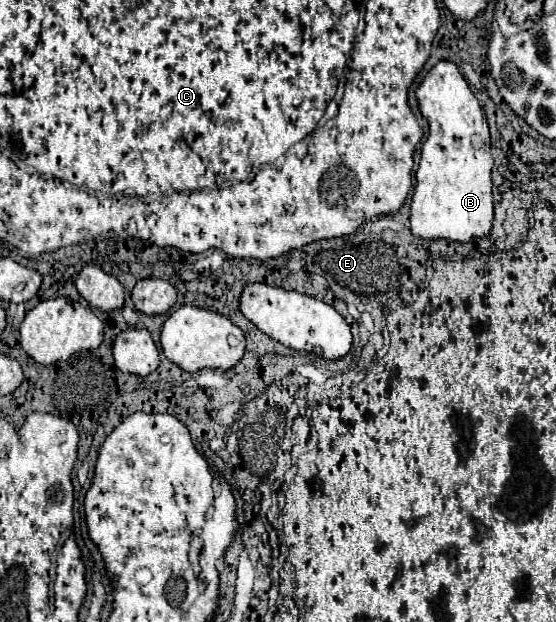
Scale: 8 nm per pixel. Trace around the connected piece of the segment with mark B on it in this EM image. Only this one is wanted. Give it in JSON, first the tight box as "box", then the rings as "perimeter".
{"box":[411,61,493,243],"perimeter":[[[439,61],[421,81],[415,91],[419,111],[429,123],[429,135],[421,147],[421,161],[415,173],[415,189],[411,201],[411,233],[421,239],[445,239],[457,243],[469,243],[471,239],[485,237],[491,231],[493,221],[493,197],[491,197],[491,145],[489,127],[483,111],[463,79],[459,67],[451,61]]]}

